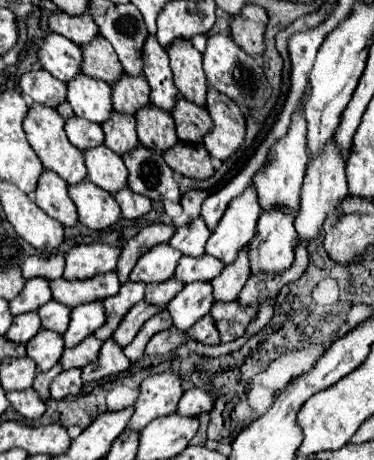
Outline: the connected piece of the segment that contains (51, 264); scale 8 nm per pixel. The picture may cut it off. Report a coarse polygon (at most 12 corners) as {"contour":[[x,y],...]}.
{"contour":[[28,255],[24,279],[58,279],[64,273],[64,255]]}

